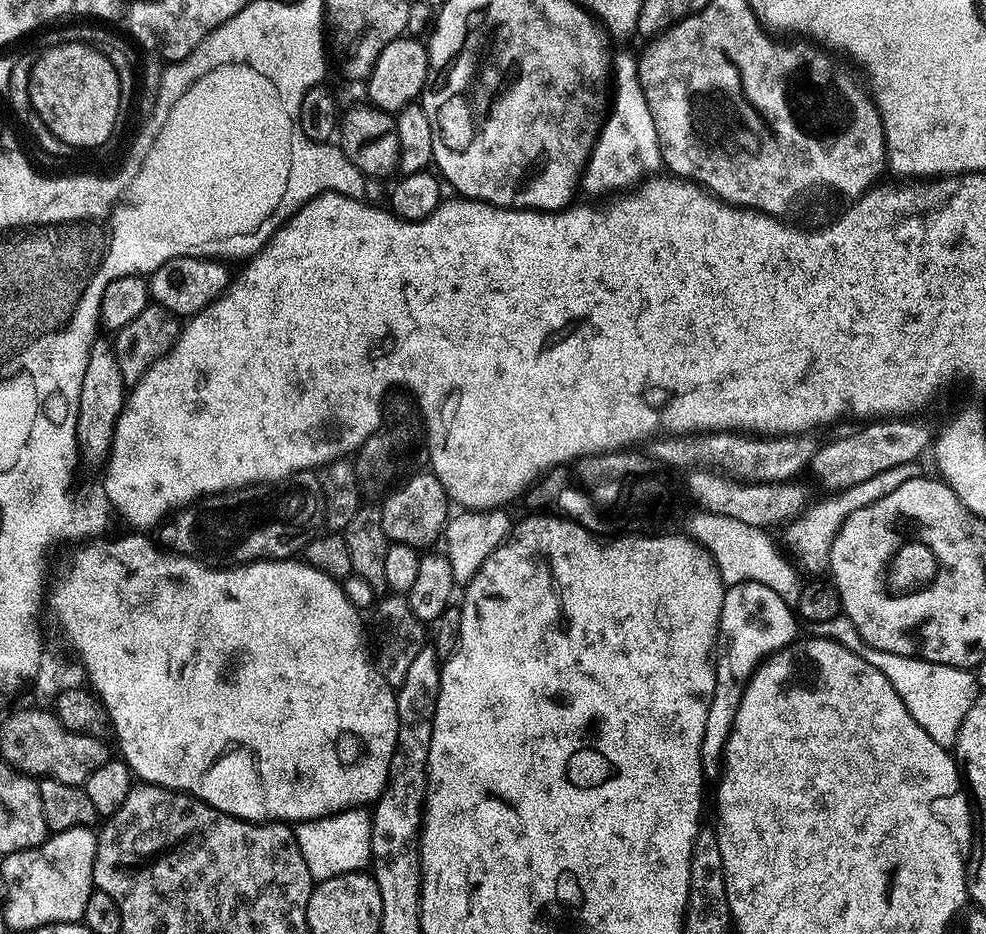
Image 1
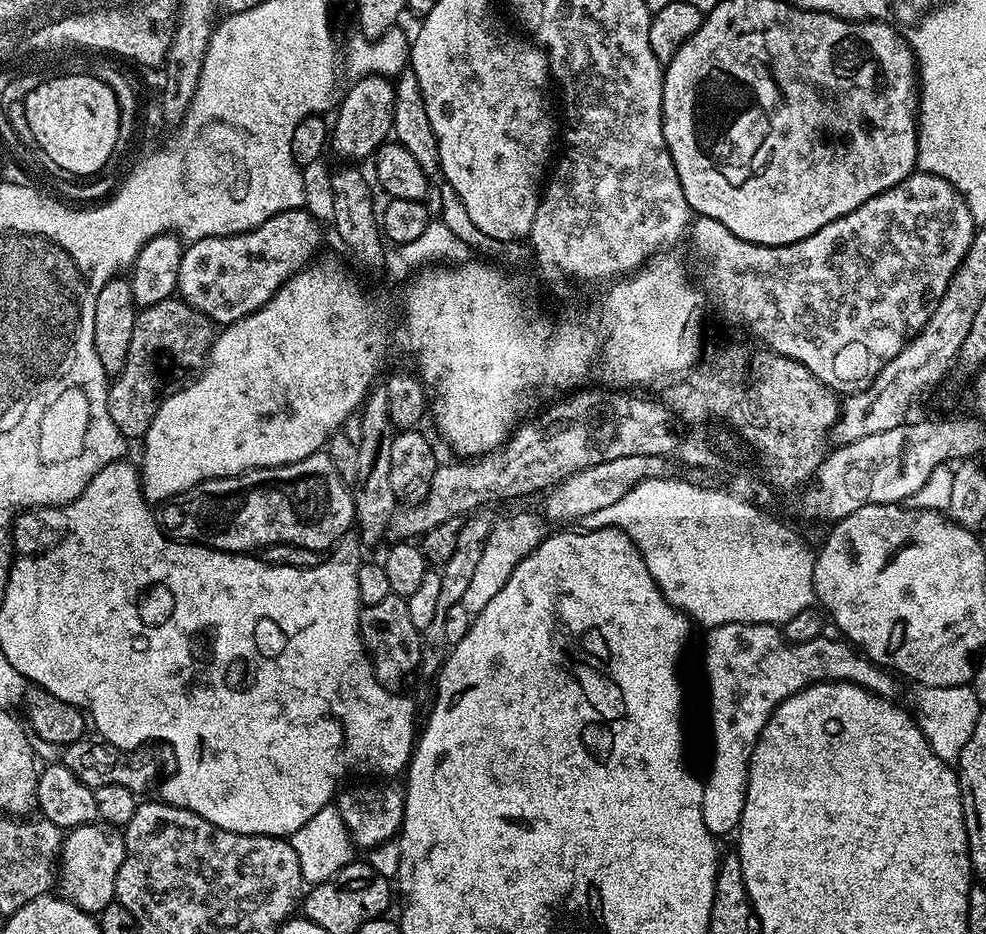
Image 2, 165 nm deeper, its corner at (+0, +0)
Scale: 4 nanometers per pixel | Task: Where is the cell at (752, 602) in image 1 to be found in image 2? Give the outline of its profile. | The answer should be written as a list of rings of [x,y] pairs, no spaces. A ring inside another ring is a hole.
[[[723,624],[707,629],[706,635],[704,680],[708,683],[708,716],[712,719],[712,761],[708,764],[708,777],[705,775],[702,780],[702,822],[706,822],[706,830],[713,838],[721,838],[731,837],[739,829],[752,751],[770,714],[781,702],[811,684],[823,684],[825,680],[844,680],[847,684],[862,686],[876,696],[892,698],[895,697],[897,677],[889,669],[873,664],[851,643],[840,638],[831,640],[828,634],[810,642],[790,644],[784,639],[783,631],[774,624]]]

